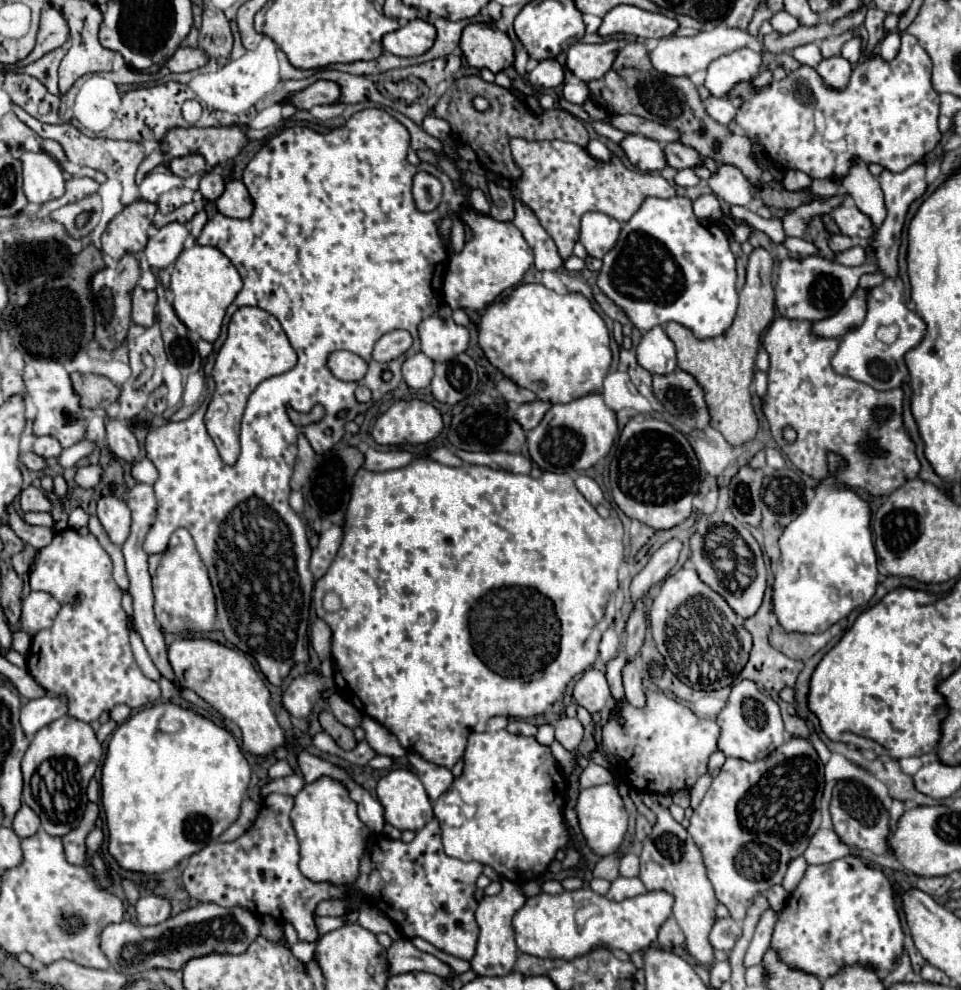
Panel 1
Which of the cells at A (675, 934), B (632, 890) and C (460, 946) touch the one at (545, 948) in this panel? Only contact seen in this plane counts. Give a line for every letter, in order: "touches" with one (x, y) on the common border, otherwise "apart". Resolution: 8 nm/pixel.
A: touches (661, 926)
B: touches (625, 898)
C: apart

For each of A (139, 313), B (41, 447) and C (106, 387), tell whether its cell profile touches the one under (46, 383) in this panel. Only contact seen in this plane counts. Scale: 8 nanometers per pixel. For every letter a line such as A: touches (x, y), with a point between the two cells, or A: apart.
A: apart
B: touches (51, 436)
C: touches (75, 392)

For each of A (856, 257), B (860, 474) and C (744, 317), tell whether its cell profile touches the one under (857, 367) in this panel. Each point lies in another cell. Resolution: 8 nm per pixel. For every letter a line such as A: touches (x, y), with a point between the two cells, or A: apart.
A: apart
B: touches (855, 378)
C: apart

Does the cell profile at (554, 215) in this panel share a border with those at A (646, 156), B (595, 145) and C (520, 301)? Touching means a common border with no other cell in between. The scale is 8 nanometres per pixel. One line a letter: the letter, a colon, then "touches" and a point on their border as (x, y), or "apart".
A: touches (646, 171)
B: touches (597, 158)
C: apart

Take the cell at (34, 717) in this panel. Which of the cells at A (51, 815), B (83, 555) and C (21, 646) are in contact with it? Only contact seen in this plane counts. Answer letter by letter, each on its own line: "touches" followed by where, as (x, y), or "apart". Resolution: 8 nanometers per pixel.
A: touches (49, 724)
B: touches (67, 700)
C: apart

